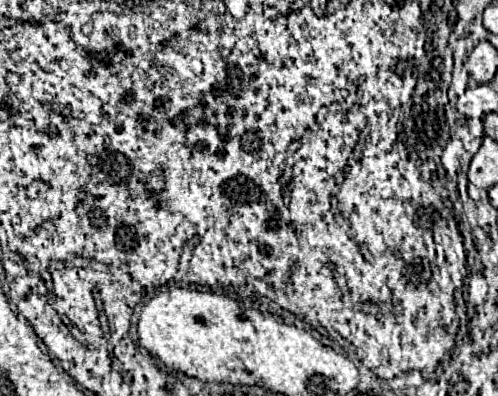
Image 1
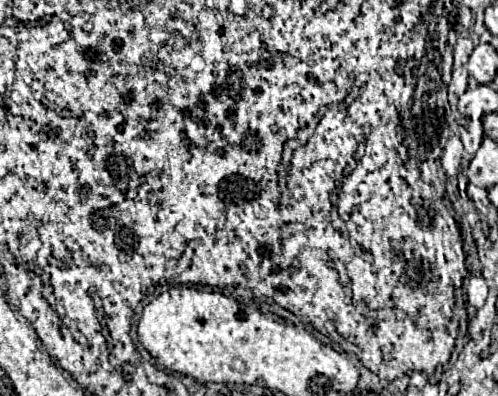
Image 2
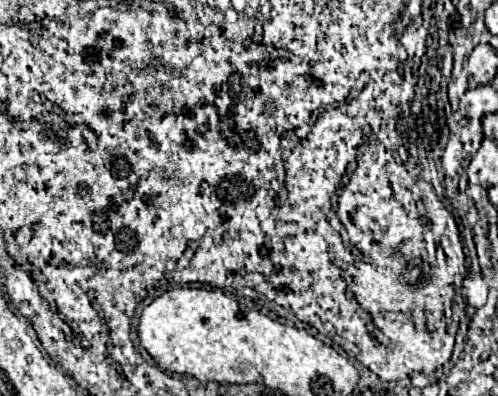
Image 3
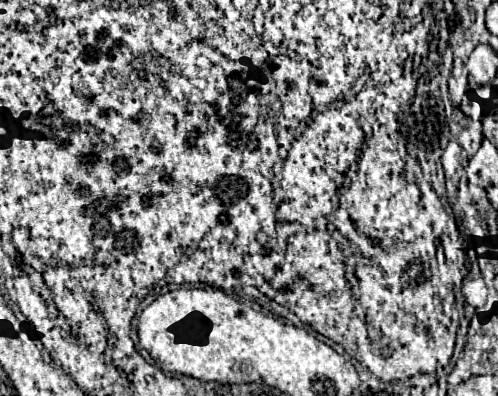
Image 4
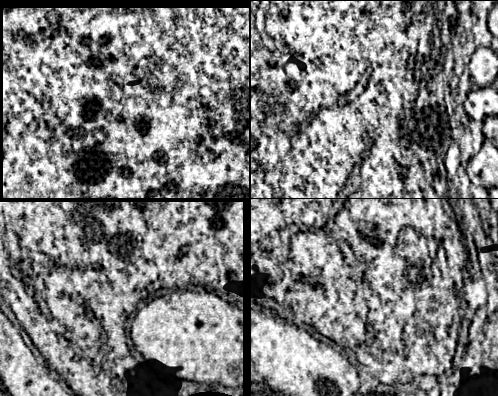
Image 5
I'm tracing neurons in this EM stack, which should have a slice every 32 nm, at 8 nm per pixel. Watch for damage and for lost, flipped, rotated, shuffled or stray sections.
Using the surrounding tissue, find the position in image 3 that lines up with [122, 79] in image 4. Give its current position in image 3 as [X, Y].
[122, 79]

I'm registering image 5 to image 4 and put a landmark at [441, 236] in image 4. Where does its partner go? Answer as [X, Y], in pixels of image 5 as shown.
[443, 237]

